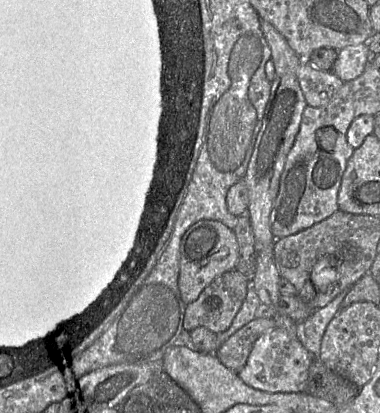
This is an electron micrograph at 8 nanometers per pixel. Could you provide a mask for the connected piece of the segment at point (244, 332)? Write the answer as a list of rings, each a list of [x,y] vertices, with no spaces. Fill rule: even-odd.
[[[254,318],[235,332],[217,350],[219,360],[238,373],[247,363],[255,341],[263,334],[276,328],[273,318]]]

